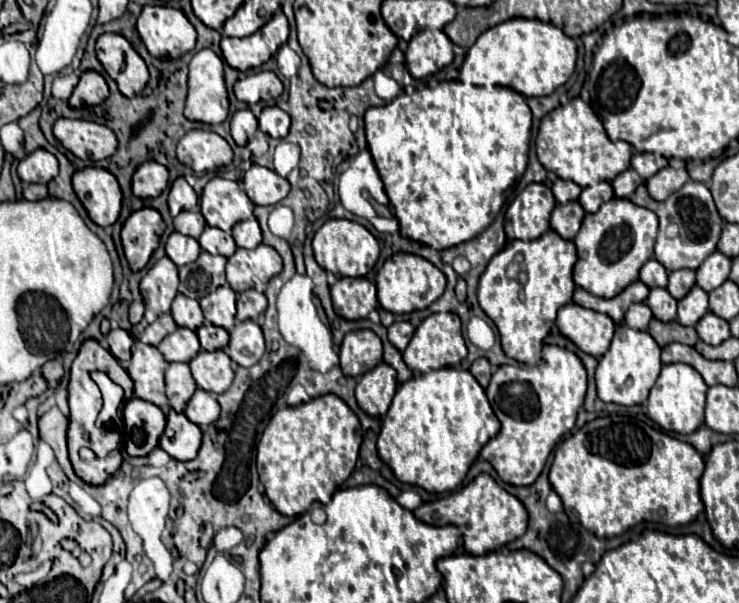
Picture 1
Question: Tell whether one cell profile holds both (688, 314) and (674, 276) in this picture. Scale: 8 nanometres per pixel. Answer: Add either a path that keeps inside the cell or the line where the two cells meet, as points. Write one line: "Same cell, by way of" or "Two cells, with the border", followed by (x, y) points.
Two cells, with the border (678, 302), (681, 299), (683, 299), (683, 297), (686, 297), (689, 294), (689, 291), (691, 291), (691, 289), (696, 284)

